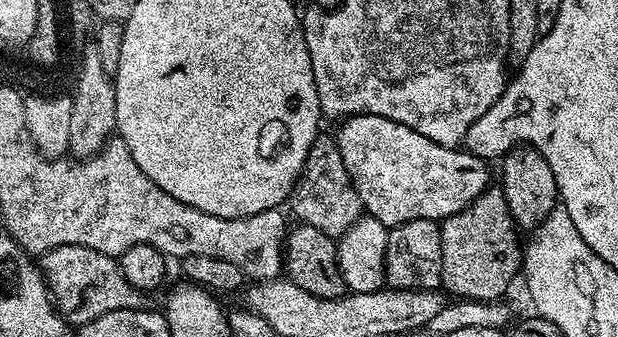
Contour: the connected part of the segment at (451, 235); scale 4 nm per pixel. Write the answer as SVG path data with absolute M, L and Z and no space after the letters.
M489 186L488 190L483 191L477 199L470 205L466 205L464 209L454 213L449 219L443 220L439 224L441 231L441 277L440 282L445 292L453 291L453 296L459 297L461 300L491 300L496 301L501 298L503 291L507 289L512 283L512 278L519 276L522 271L522 254L520 255L520 238L522 238L521 232L516 226L514 217L510 213L510 205L506 203L506 197L503 190L499 186Z

